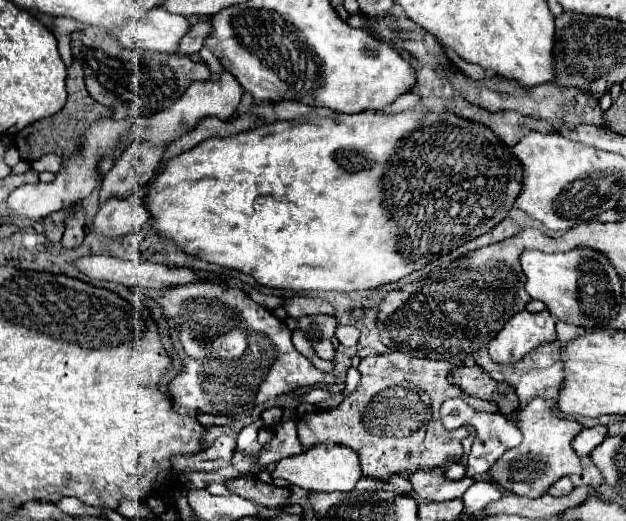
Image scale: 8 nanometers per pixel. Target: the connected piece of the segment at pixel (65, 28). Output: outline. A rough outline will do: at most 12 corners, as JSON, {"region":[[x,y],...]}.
{"region":[[56,18],[58,50],[66,68],[73,60],[70,34],[86,24],[70,18]]}

